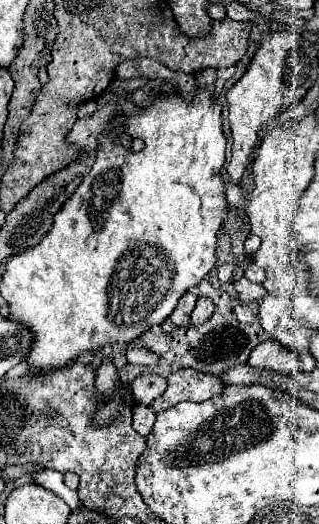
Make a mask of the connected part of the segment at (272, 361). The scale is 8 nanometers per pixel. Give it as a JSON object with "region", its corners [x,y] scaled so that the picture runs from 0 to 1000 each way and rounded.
{"region":[[[828,651],[790,666],[777,693],[790,700],[834,700],[890,716],[915,716],[940,708],[940,685],[909,666],[884,662],[871,651]]]}

